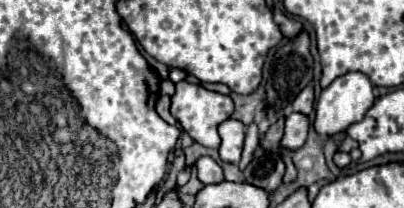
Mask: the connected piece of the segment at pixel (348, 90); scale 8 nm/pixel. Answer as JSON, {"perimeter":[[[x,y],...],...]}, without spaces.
{"perimeter":[[[360,71],[346,73],[338,79],[334,79],[328,87],[322,89],[318,101],[316,101],[316,119],[314,127],[320,135],[336,135],[346,131],[352,123],[360,121],[364,113],[374,105],[376,95],[374,95],[374,83]]]}

